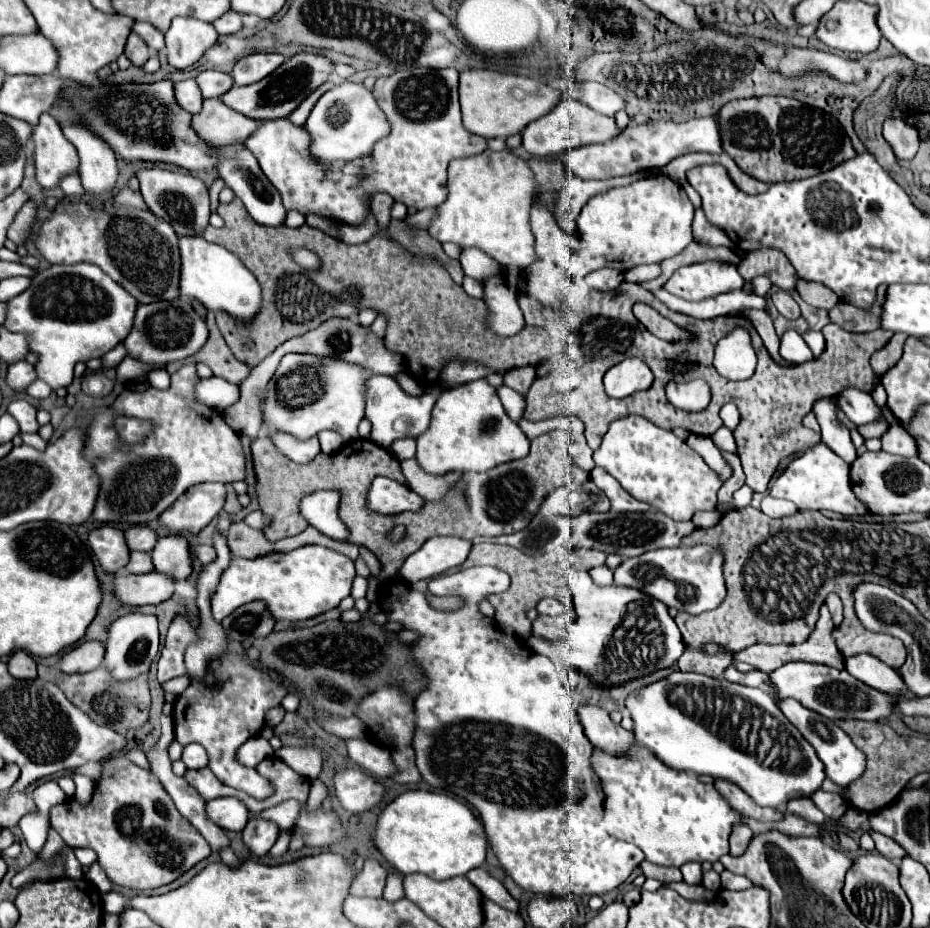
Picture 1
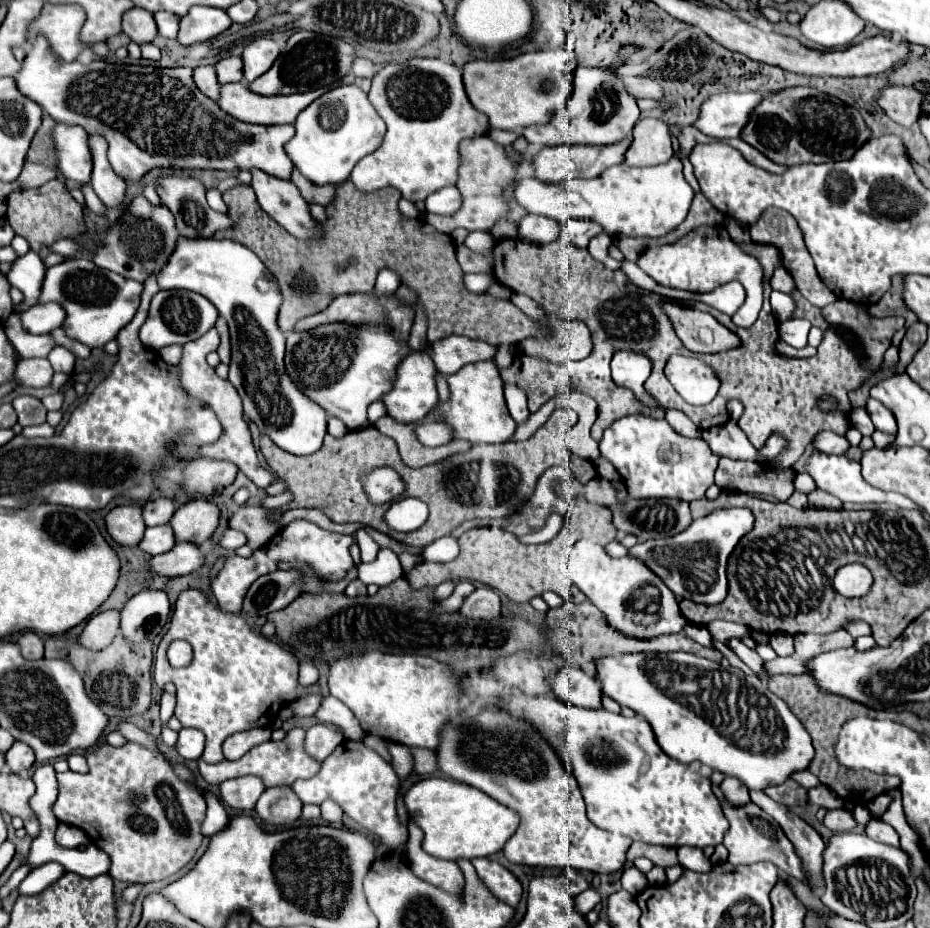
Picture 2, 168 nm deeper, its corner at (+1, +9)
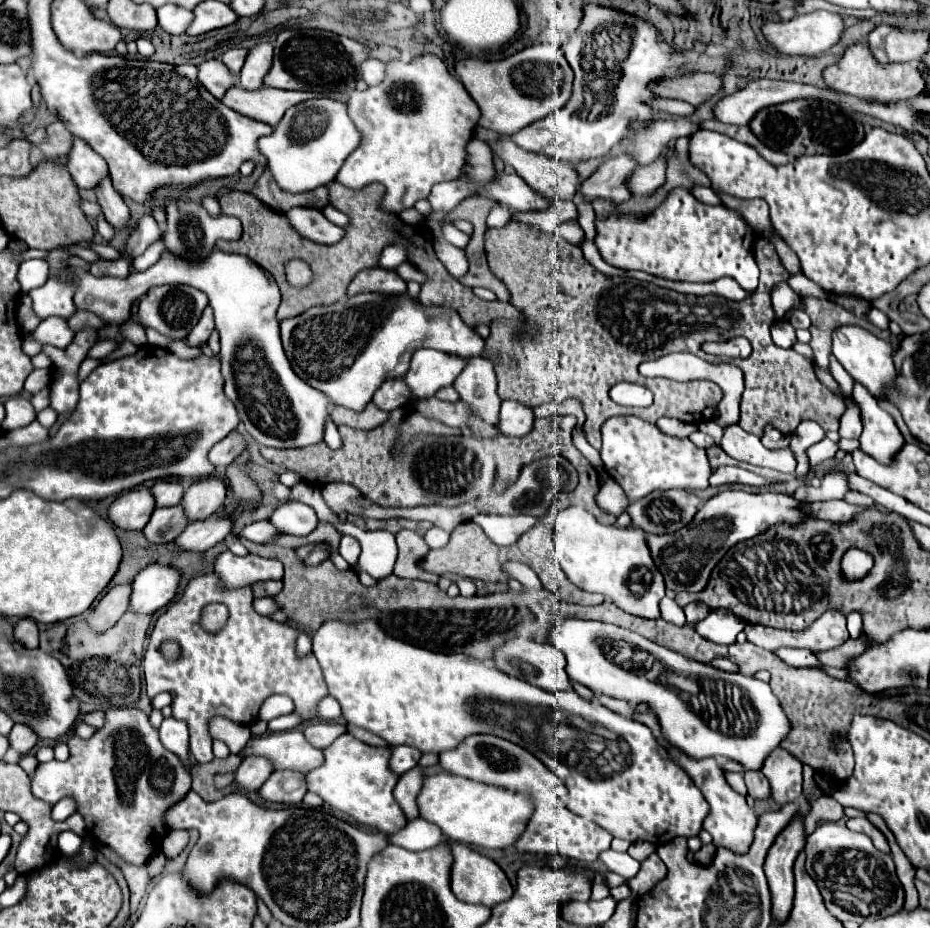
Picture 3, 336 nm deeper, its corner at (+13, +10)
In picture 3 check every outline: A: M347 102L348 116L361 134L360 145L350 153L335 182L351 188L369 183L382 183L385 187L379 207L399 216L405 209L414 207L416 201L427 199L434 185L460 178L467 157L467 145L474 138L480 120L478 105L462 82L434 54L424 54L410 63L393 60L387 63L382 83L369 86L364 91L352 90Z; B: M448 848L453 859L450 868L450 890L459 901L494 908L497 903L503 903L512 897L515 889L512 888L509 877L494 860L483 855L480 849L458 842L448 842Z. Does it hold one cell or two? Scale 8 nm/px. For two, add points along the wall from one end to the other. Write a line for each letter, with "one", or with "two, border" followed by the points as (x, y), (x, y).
A: one
B: one

